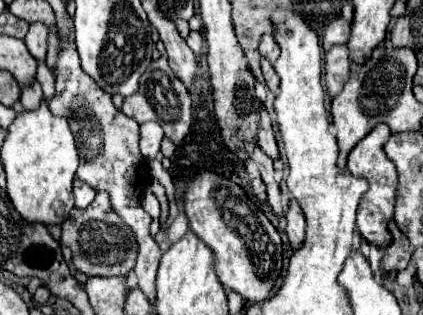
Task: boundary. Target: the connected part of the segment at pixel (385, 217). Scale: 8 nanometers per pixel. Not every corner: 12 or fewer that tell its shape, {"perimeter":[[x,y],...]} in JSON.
{"perimeter":[[376,125],[348,155],[348,171],[368,179],[358,231],[380,249],[392,235],[396,167]]}

